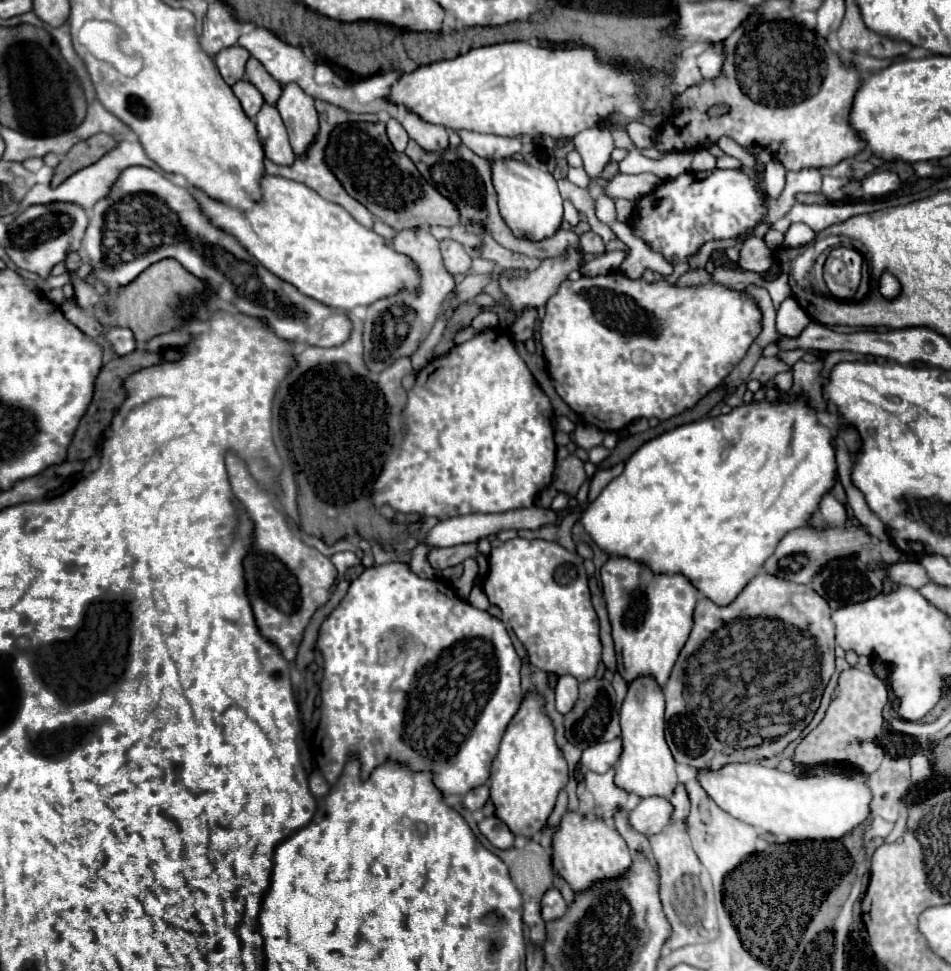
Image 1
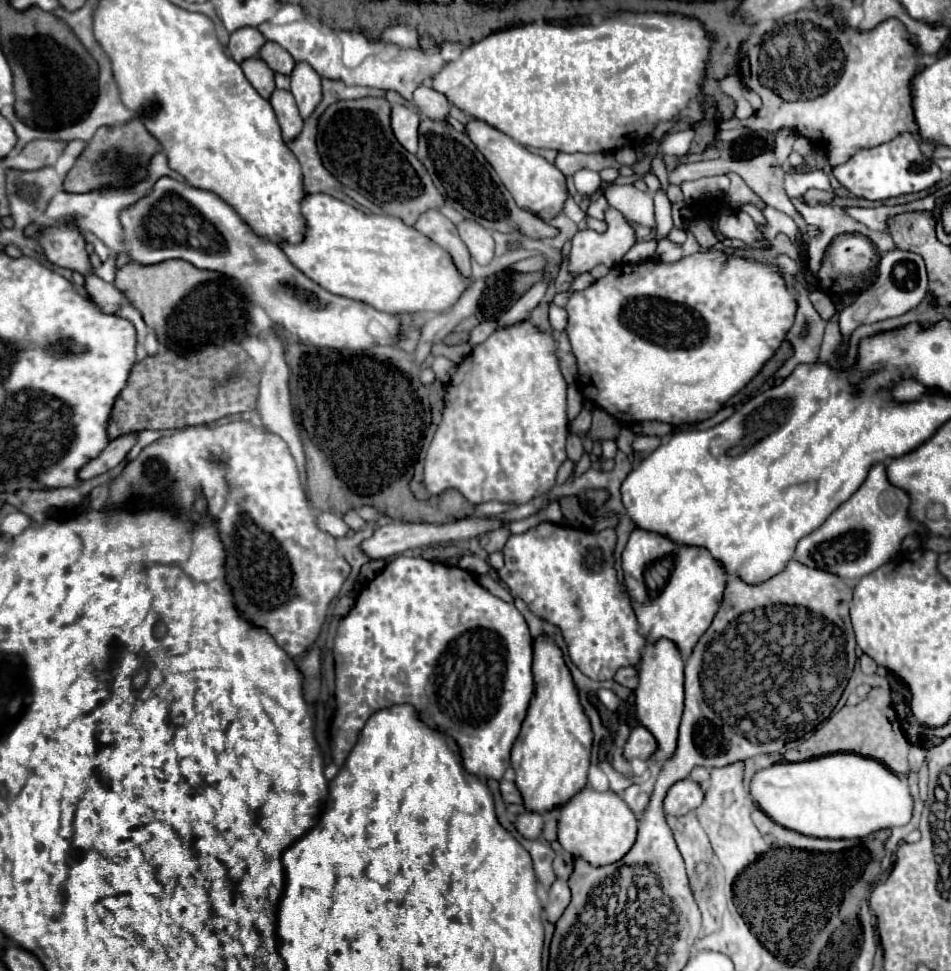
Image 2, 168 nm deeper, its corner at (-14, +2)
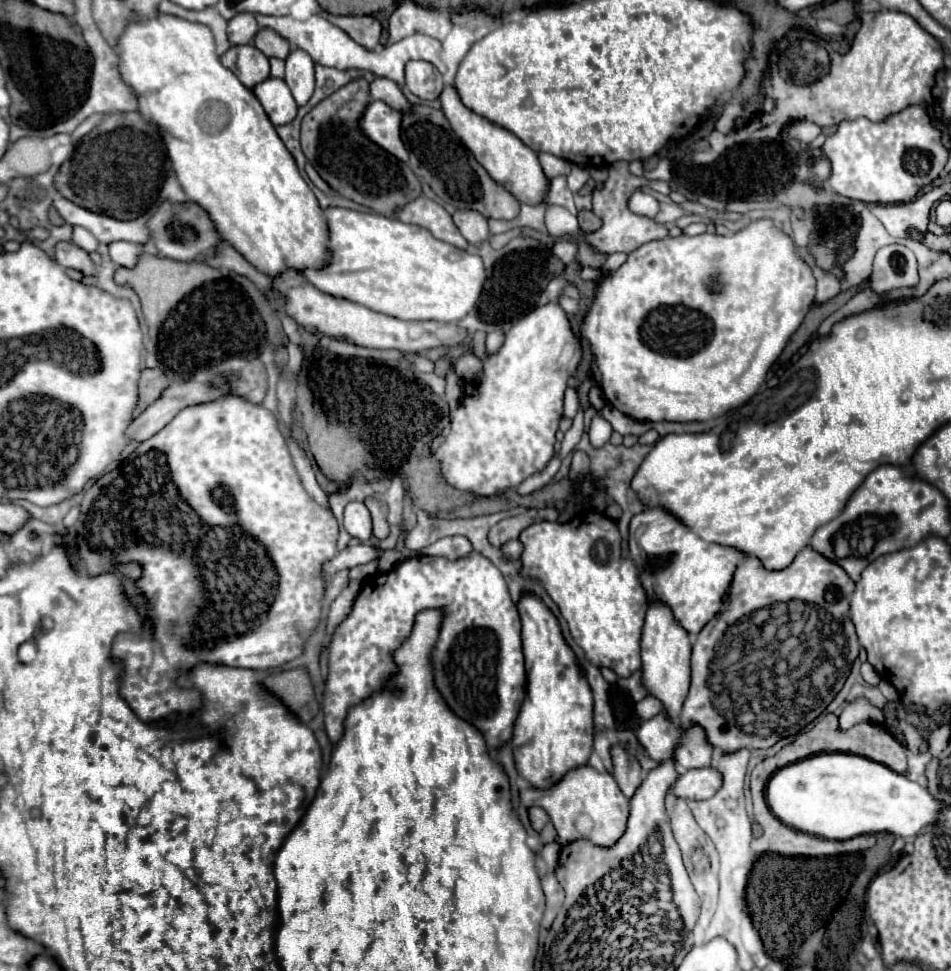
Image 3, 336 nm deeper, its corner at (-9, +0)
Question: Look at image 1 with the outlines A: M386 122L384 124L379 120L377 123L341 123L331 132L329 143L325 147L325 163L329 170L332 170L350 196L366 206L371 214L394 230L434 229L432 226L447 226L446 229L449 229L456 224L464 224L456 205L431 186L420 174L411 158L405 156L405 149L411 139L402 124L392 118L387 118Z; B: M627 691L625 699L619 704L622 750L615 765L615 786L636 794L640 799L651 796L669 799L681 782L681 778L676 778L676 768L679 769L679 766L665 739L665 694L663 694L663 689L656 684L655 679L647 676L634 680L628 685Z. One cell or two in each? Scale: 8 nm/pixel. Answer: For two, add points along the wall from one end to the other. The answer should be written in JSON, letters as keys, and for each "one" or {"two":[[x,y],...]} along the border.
{"A":{"two":[[385,124],[387,138],[391,145],[397,151],[404,153]]},"B":"one"}

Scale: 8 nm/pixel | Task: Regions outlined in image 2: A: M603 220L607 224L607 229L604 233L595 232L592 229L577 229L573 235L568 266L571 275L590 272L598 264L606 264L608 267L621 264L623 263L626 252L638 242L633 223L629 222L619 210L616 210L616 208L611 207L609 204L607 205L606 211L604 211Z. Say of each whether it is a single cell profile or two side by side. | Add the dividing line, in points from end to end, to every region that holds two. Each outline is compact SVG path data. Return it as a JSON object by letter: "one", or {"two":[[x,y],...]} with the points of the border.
{"A":"one"}

